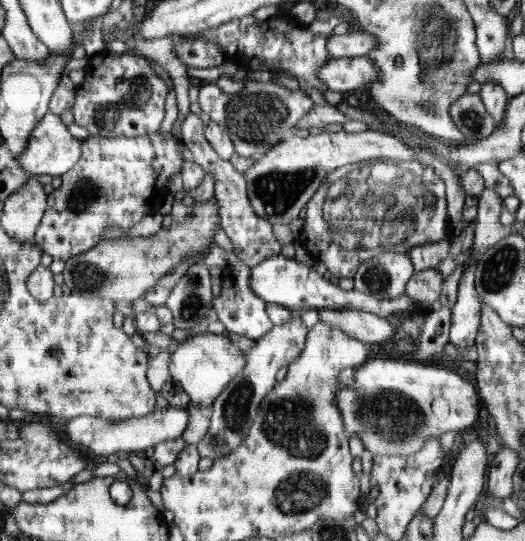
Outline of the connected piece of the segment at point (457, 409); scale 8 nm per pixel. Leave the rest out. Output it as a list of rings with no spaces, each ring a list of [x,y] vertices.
[[[375,356],[354,369],[353,380],[350,387],[341,385],[336,390],[337,406],[348,438],[356,434],[373,458],[378,454],[416,454],[430,436],[439,438],[453,430],[460,433],[479,422],[481,401],[462,371]]]

